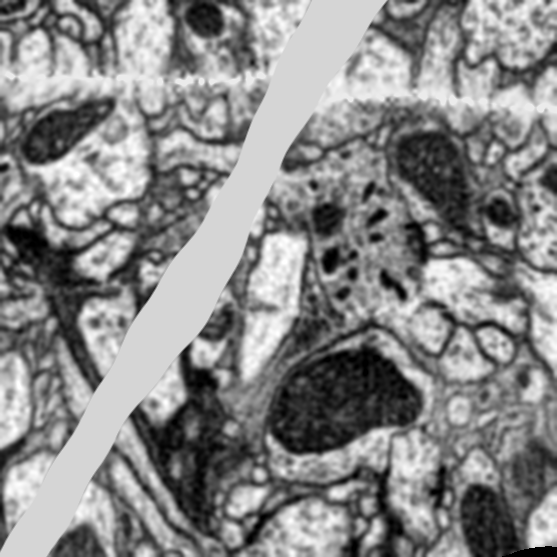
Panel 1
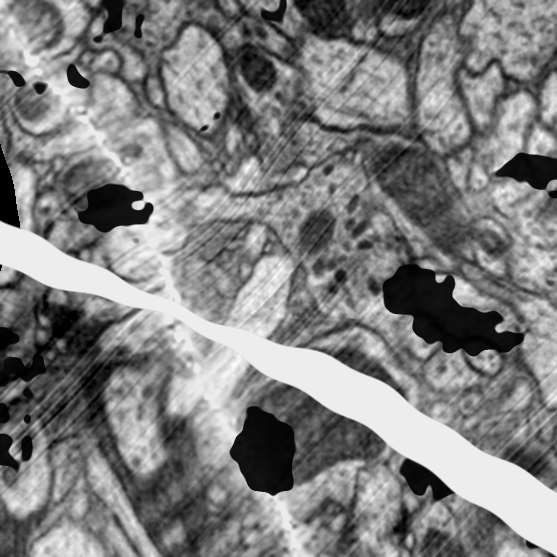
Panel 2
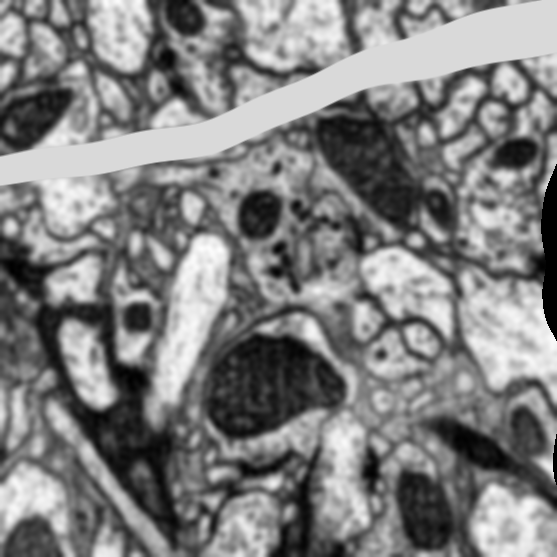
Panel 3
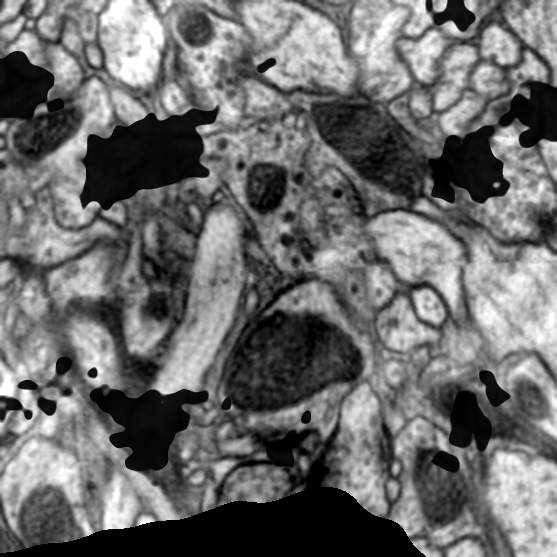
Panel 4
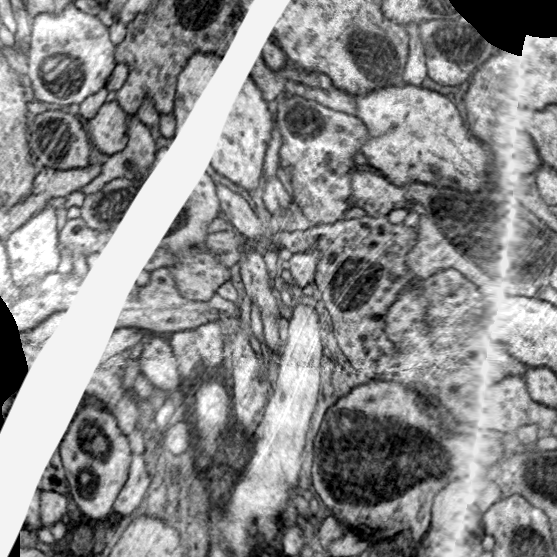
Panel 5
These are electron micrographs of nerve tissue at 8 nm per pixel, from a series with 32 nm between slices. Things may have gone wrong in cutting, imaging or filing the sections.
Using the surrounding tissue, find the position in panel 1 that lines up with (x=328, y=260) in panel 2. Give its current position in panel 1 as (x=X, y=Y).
(x=339, y=253)

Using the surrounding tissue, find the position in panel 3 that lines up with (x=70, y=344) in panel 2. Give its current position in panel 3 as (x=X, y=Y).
(x=20, y=283)

